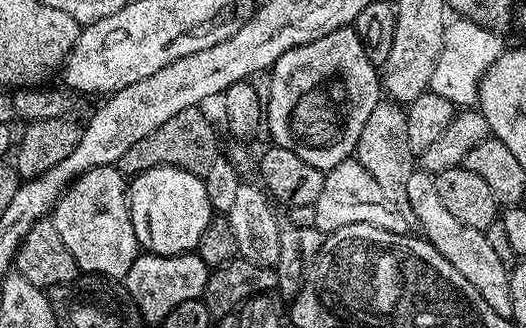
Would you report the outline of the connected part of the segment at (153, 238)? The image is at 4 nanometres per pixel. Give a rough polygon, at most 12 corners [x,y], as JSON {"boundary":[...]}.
{"boundary":[[156,166],[128,183],[138,247],[188,254],[215,218],[204,181]]}

